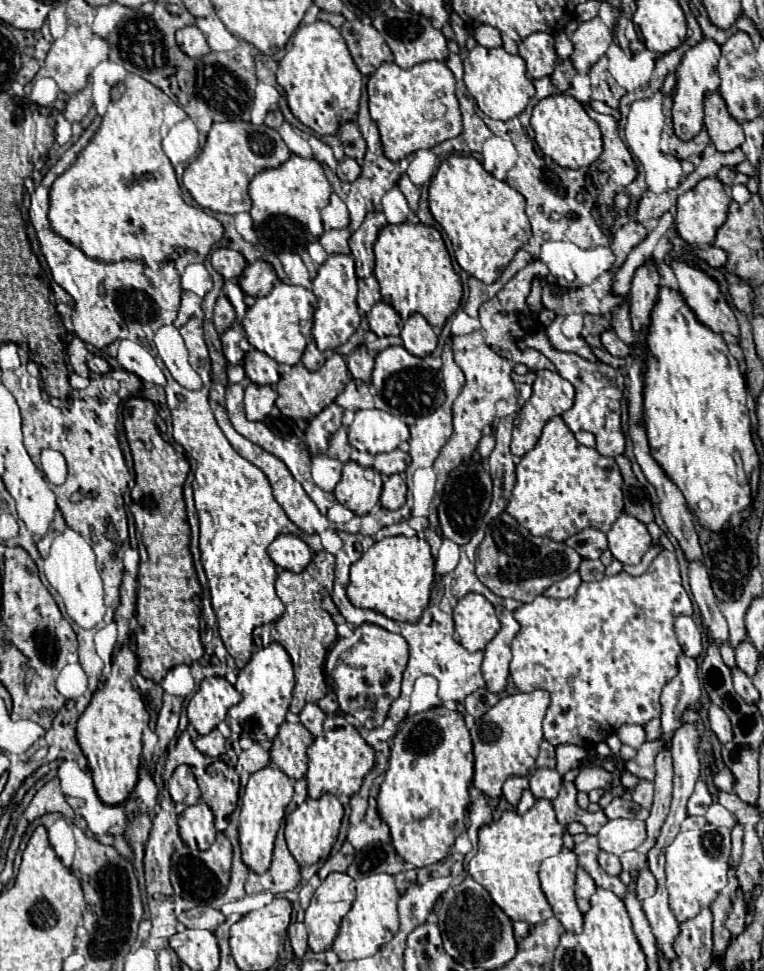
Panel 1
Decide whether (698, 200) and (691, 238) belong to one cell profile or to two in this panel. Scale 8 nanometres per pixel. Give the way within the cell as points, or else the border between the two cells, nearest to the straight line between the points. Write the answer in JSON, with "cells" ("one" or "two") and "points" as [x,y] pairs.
{"cells":"one","points":[[688,218]]}

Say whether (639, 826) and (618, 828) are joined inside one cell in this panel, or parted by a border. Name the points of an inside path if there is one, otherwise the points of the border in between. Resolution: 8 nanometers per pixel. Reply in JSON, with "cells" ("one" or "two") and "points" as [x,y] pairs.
{"cells":"one","points":[[627,830]]}

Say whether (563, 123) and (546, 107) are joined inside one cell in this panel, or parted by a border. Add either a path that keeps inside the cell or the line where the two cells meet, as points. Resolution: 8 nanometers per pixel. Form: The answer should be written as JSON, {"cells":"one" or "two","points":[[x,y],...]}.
{"cells":"one","points":[[555,116]]}

